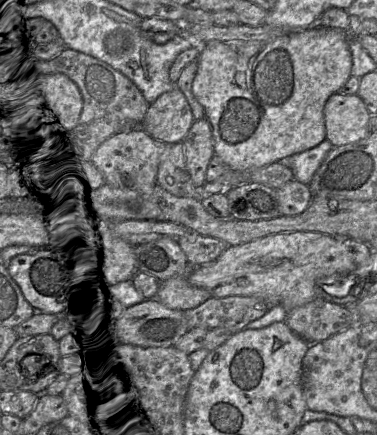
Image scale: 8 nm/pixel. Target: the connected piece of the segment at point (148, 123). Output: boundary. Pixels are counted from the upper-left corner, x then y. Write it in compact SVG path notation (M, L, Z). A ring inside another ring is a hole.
M174 87L149 105L140 128L167 145L182 142L194 117L184 94Z

